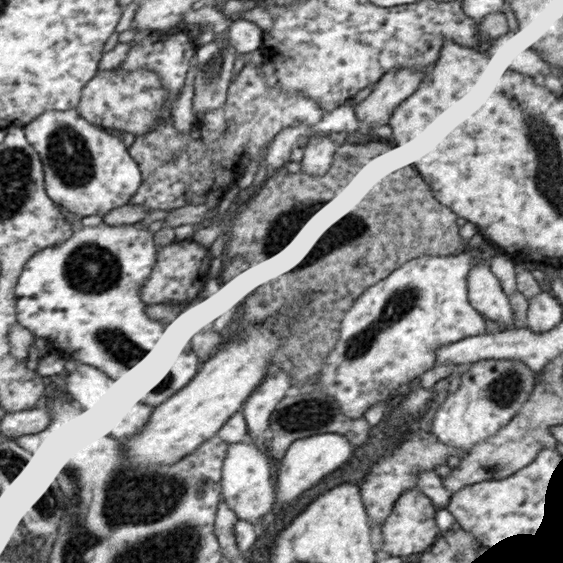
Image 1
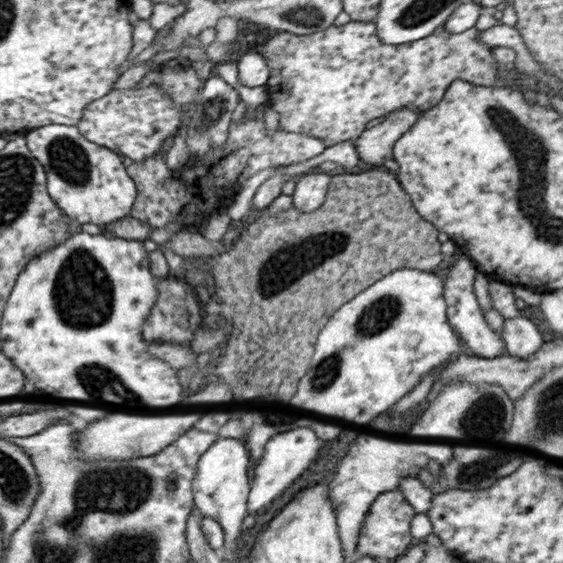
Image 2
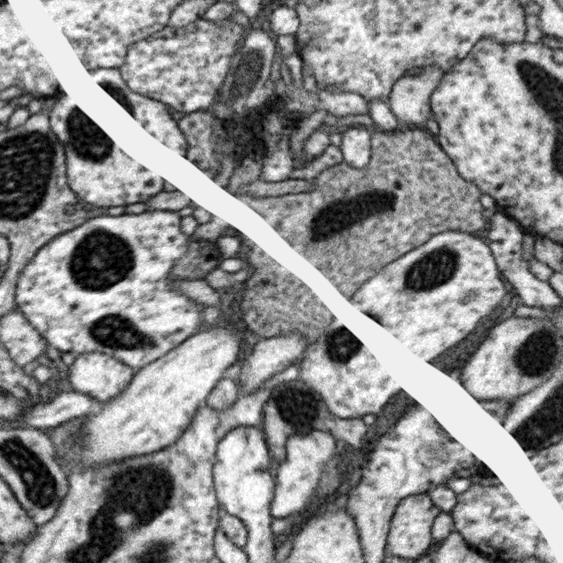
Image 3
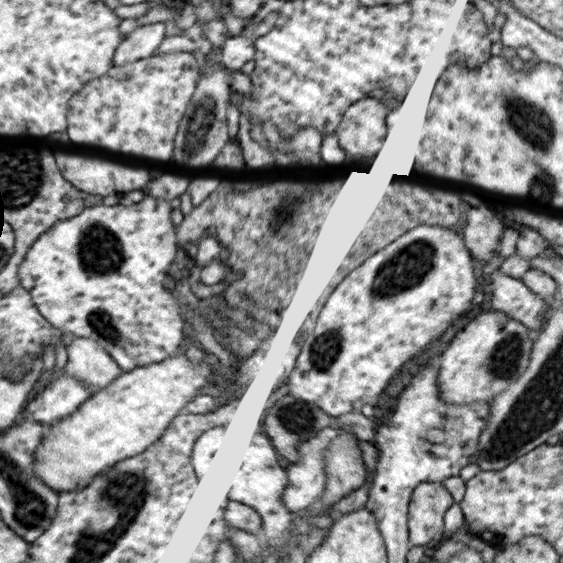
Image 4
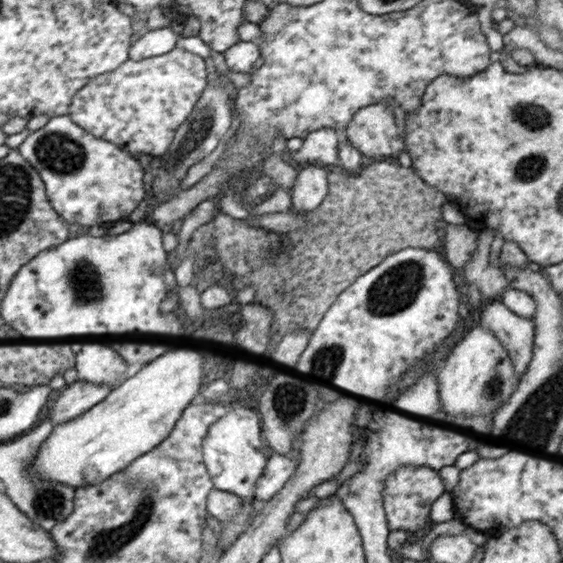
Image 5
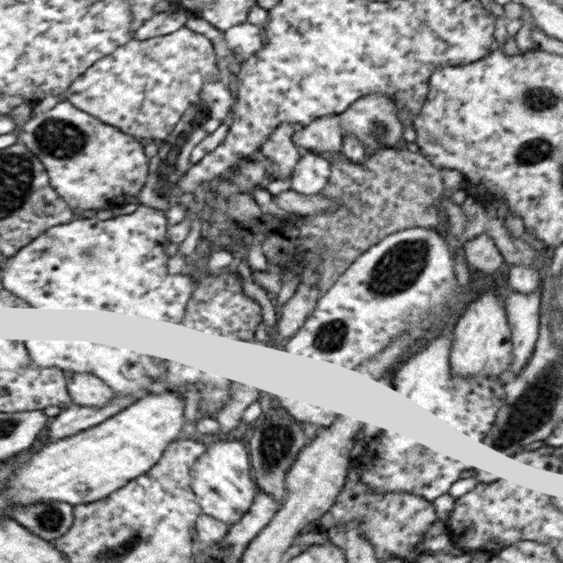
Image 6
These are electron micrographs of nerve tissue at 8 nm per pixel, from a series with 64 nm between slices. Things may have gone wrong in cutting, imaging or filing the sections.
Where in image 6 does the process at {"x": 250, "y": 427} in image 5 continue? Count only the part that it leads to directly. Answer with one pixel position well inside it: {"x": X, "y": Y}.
{"x": 222, "y": 484}

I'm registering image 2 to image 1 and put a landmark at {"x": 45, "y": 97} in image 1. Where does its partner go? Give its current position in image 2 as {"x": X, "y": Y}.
{"x": 49, "y": 114}

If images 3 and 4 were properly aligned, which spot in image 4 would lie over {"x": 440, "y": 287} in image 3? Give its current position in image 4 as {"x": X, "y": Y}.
{"x": 407, "y": 293}

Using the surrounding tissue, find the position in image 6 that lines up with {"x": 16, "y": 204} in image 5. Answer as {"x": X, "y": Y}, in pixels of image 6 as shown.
{"x": 19, "y": 191}

